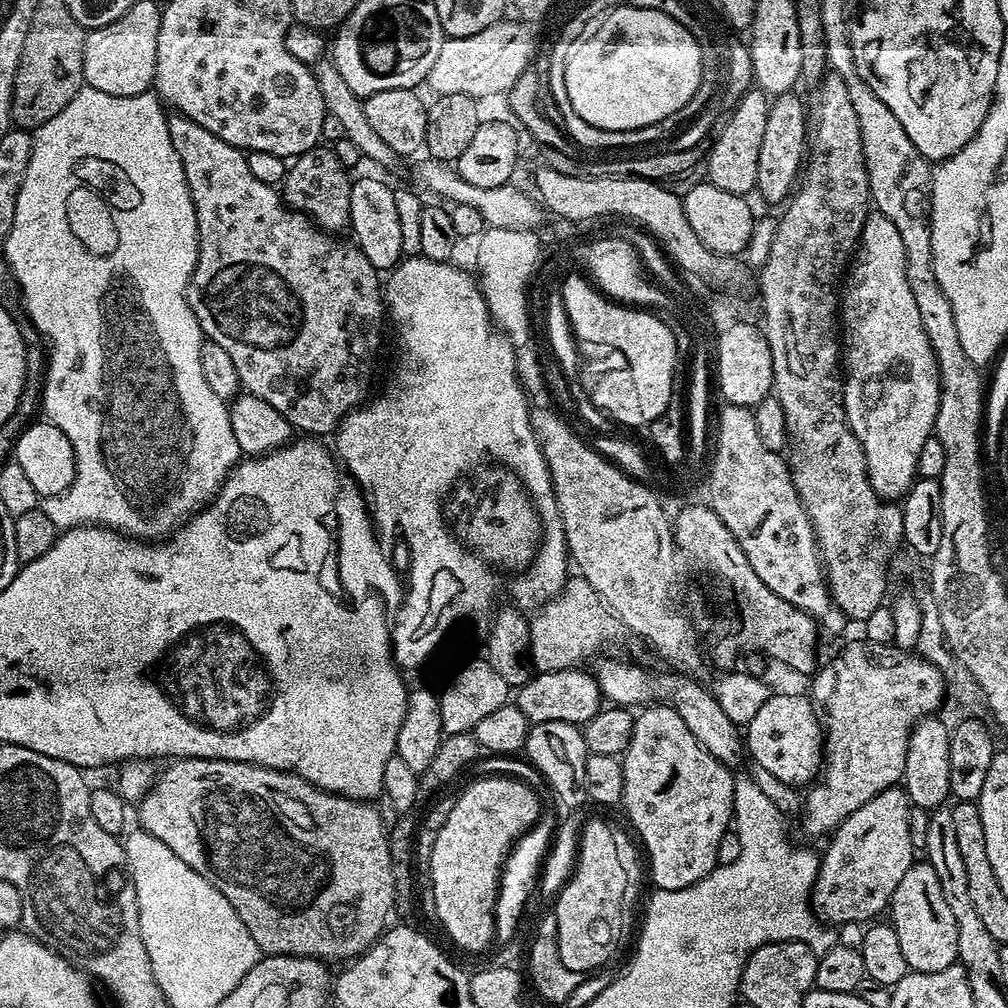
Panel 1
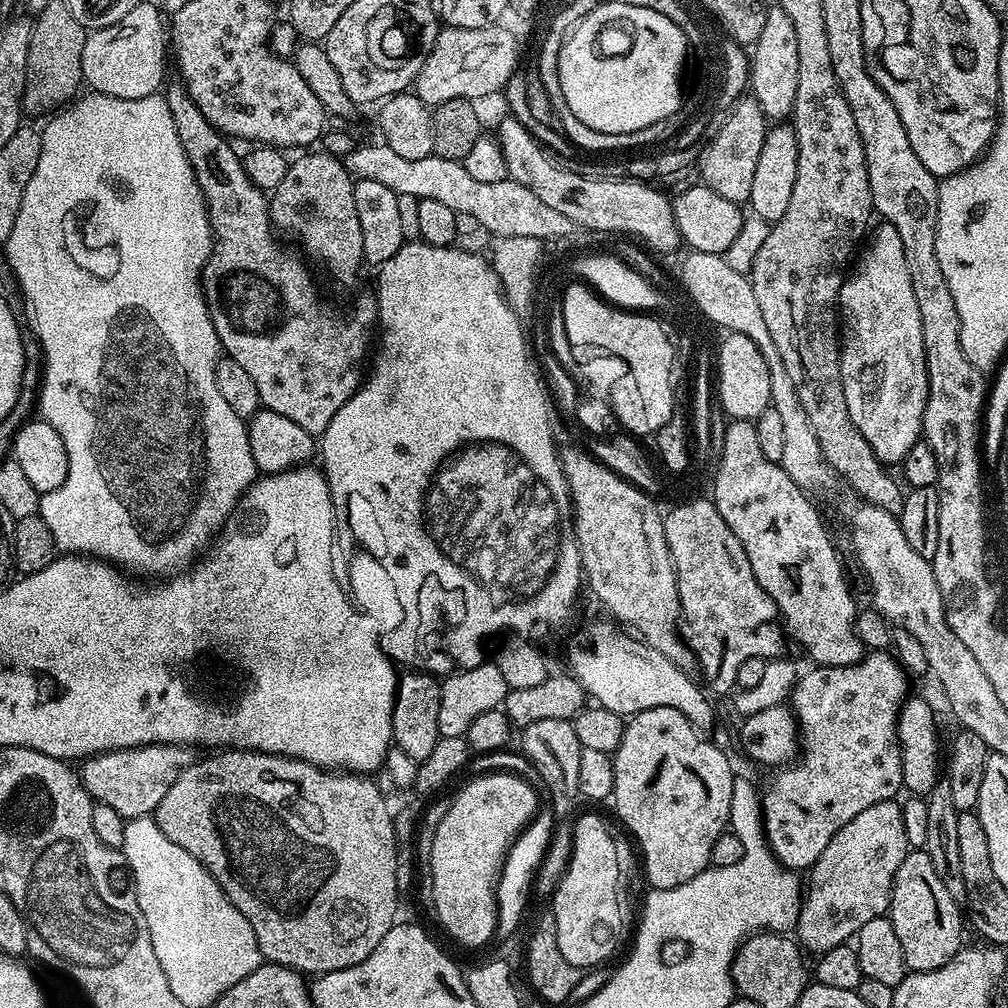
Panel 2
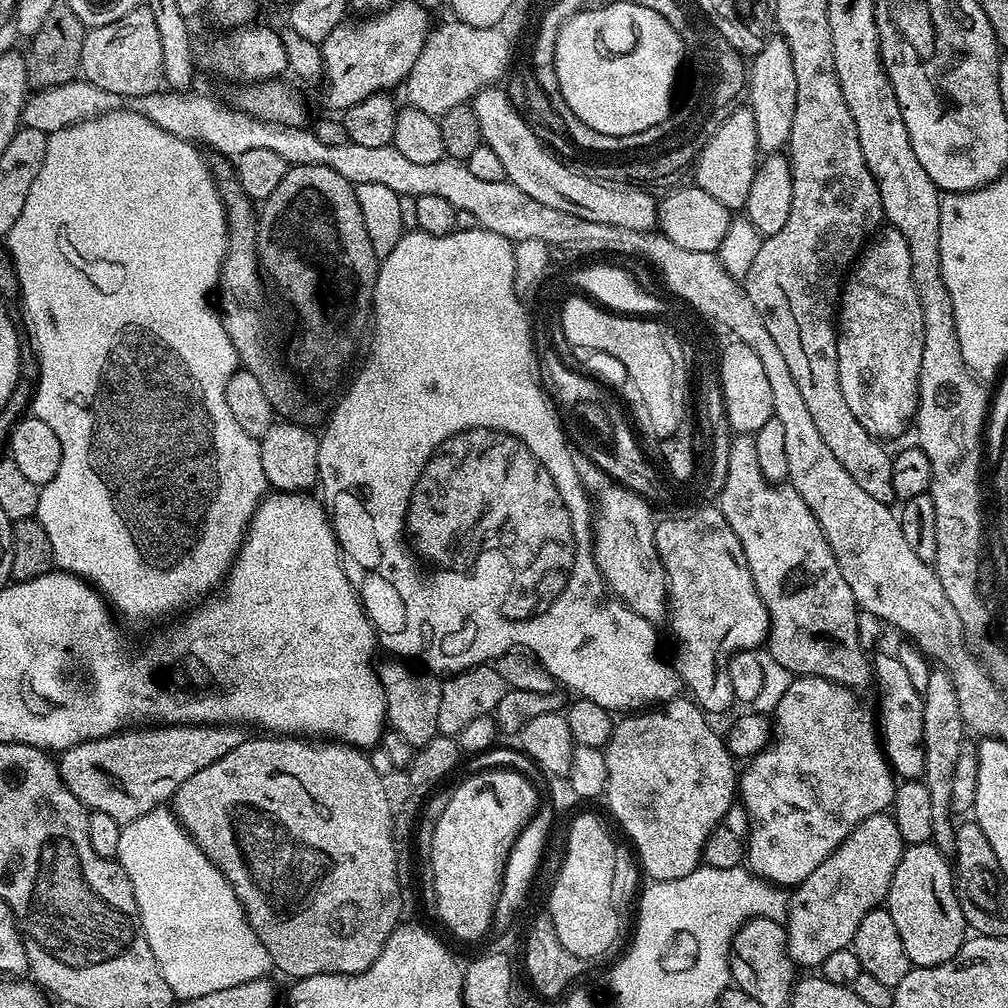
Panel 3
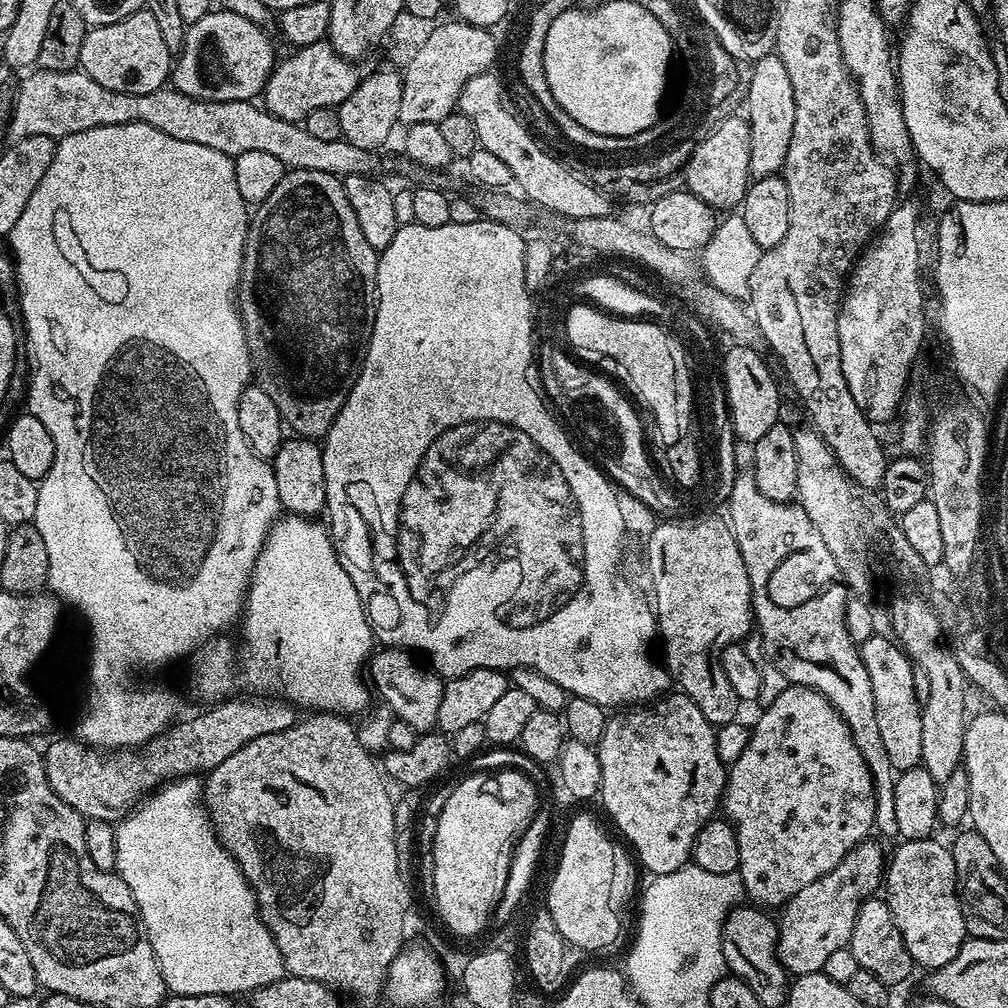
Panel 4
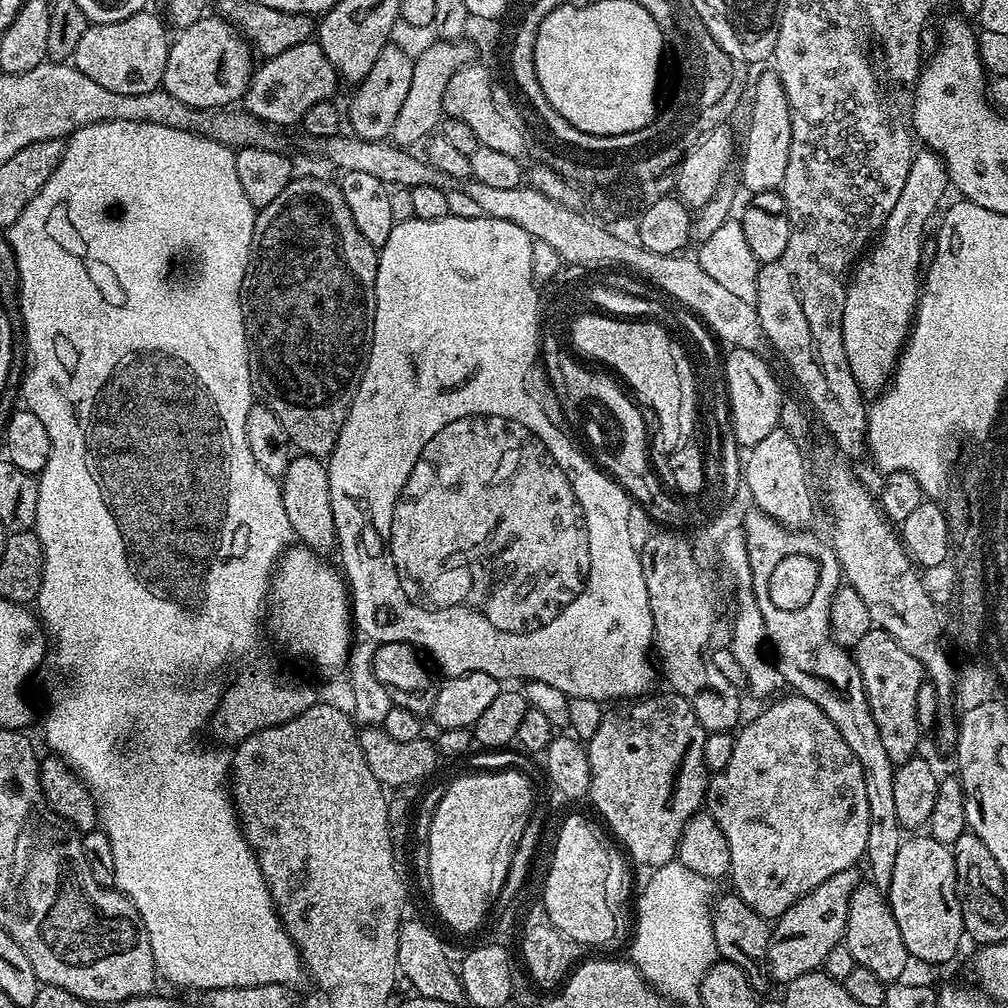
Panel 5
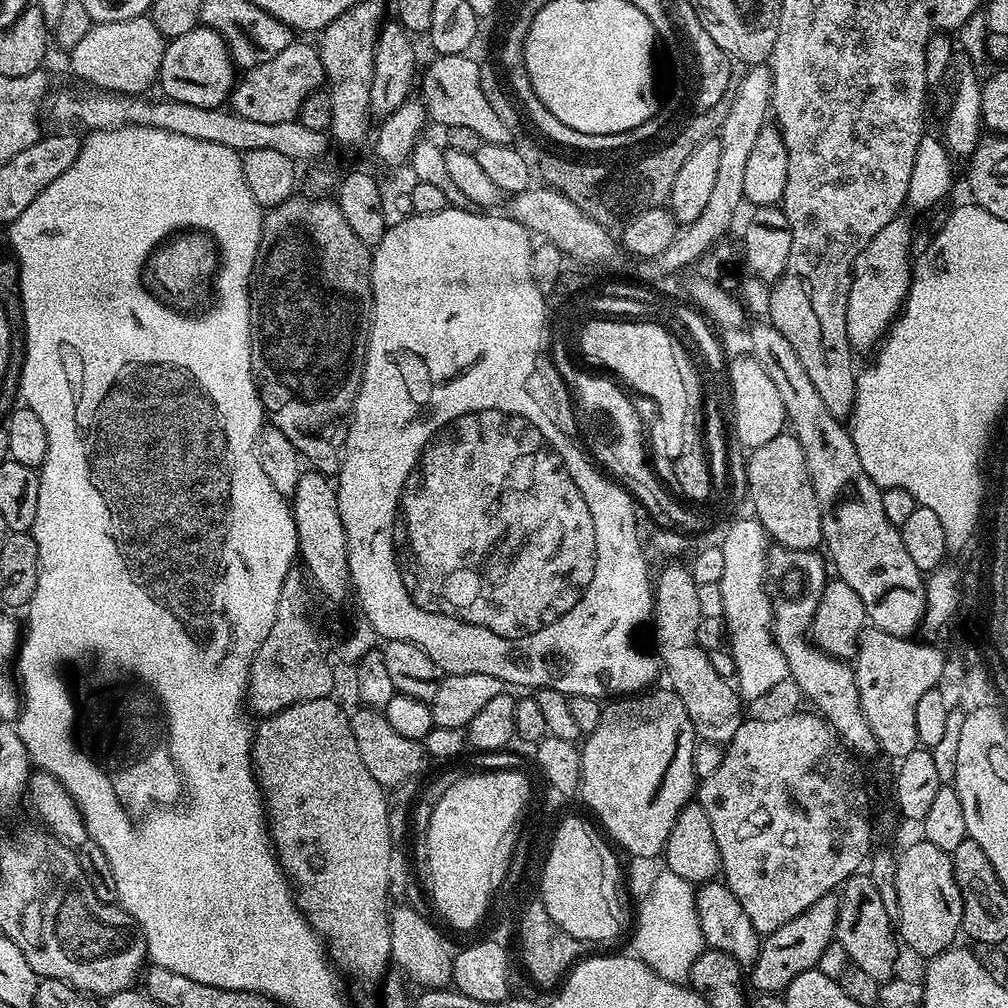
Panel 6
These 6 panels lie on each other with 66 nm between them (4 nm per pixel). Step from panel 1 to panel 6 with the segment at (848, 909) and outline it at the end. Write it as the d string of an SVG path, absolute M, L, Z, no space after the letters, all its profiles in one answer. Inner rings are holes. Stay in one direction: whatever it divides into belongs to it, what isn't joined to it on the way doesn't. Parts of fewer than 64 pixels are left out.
M835 895L818 898L818 902L798 914L798 918L786 922L786 926L778 926L778 930L763 937L760 957L750 968L750 984L752 980L757 993L783 993L790 986L790 982L798 978L798 974L816 967L818 958L822 958L822 950L826 950L826 946L830 946L830 942L836 938L839 905L839 899Z

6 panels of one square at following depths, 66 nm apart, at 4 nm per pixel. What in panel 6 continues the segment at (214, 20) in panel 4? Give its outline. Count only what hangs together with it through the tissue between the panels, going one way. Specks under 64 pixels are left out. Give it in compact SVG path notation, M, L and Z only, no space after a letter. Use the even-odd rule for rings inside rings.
M197 26L190 30L190 34L171 37L164 45L158 88L169 100L186 102L190 106L219 108L231 97L237 79L238 72L226 42L213 28Z

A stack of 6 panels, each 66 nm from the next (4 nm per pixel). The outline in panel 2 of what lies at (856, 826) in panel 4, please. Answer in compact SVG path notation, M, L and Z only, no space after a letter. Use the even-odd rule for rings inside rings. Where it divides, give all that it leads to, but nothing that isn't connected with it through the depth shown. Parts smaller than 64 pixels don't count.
M872 650L861 656L857 664L809 669L797 675L790 693L790 707L798 729L798 755L777 771L781 772L762 792L764 837L776 859L793 870L811 869L822 850L826 850L830 838L834 838L850 818L883 800L896 800L904 782L896 718L910 695L910 676L897 657L888 650Z

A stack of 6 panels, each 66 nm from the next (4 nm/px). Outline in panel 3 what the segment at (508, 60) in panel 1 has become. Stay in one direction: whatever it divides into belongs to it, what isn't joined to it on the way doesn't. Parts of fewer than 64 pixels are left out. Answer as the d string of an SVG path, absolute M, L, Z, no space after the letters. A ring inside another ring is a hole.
M449 20L429 31L427 42L404 83L407 103L423 113L440 117L446 110L471 101L482 89L495 85L511 61L511 40L500 28L472 27Z

